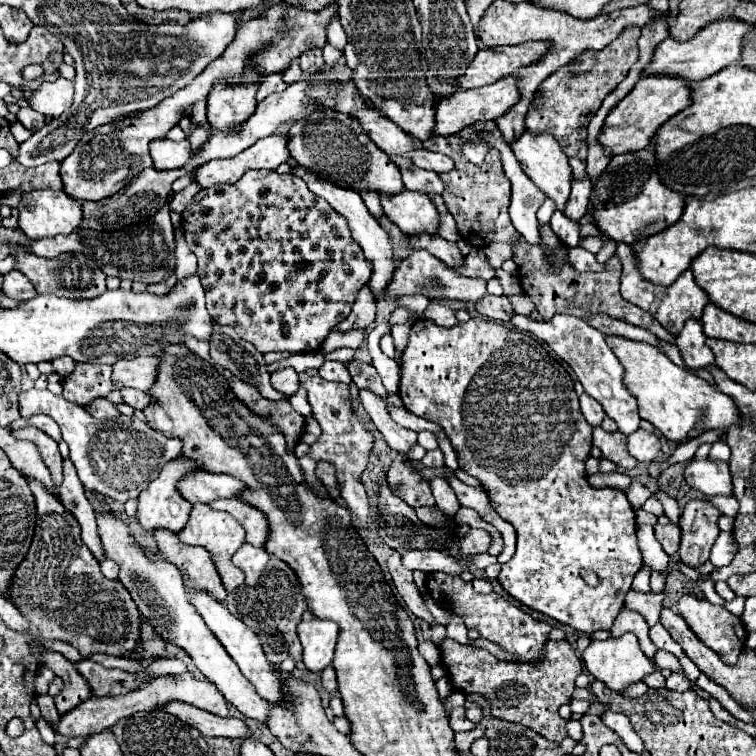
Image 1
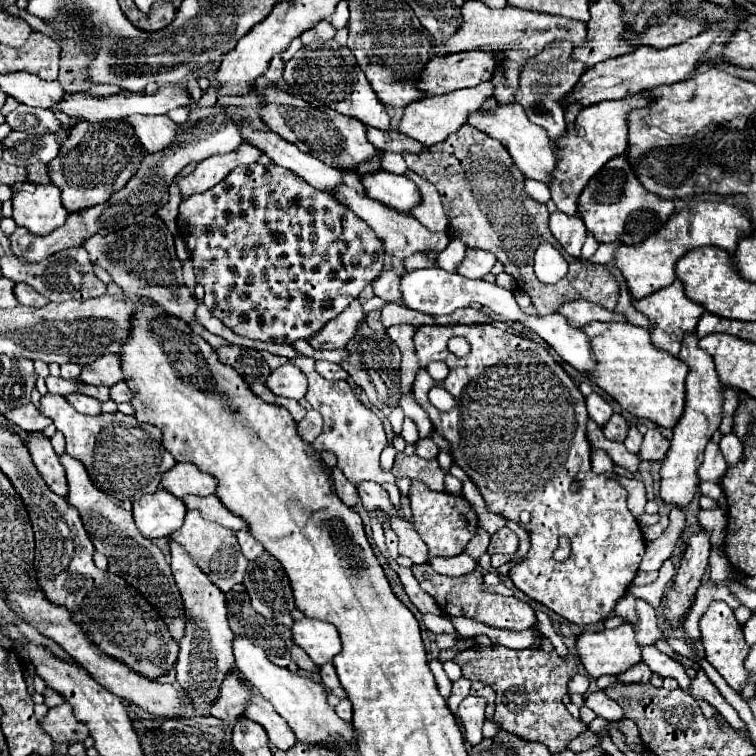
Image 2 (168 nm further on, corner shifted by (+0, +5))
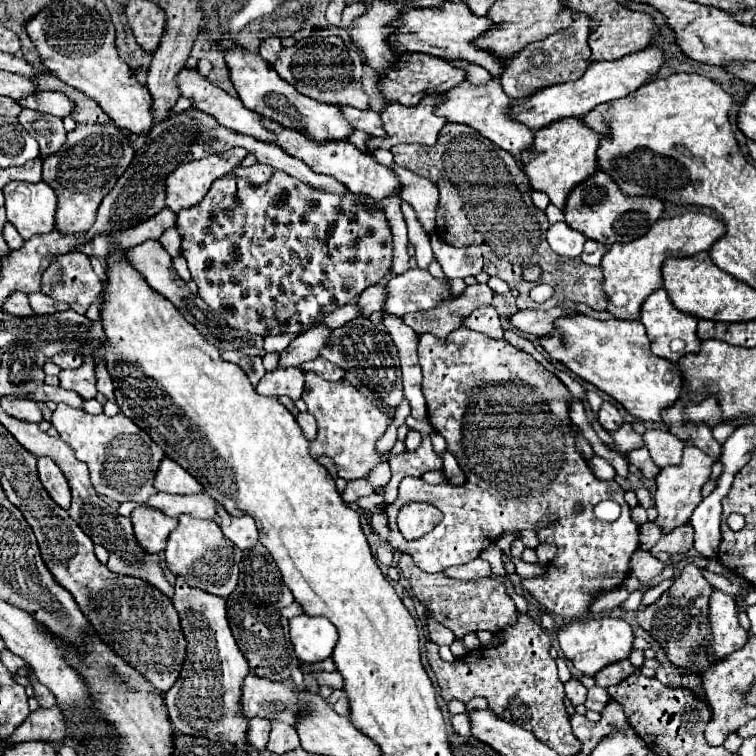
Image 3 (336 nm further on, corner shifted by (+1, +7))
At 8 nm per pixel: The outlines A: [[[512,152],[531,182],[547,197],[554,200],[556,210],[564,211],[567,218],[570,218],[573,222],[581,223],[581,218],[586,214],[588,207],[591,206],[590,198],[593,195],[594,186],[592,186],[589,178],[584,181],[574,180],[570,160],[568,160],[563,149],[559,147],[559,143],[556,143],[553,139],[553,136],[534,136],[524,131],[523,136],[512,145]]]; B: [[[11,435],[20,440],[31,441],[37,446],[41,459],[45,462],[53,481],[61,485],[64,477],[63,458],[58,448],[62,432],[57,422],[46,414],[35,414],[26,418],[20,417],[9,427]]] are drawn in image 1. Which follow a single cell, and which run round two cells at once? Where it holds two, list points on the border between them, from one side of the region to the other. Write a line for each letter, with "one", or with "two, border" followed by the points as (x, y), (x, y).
A: two, border (574, 180), (571, 183), (564, 210)
B: two, border (10, 429), (32, 425), (44, 431), (57, 442)

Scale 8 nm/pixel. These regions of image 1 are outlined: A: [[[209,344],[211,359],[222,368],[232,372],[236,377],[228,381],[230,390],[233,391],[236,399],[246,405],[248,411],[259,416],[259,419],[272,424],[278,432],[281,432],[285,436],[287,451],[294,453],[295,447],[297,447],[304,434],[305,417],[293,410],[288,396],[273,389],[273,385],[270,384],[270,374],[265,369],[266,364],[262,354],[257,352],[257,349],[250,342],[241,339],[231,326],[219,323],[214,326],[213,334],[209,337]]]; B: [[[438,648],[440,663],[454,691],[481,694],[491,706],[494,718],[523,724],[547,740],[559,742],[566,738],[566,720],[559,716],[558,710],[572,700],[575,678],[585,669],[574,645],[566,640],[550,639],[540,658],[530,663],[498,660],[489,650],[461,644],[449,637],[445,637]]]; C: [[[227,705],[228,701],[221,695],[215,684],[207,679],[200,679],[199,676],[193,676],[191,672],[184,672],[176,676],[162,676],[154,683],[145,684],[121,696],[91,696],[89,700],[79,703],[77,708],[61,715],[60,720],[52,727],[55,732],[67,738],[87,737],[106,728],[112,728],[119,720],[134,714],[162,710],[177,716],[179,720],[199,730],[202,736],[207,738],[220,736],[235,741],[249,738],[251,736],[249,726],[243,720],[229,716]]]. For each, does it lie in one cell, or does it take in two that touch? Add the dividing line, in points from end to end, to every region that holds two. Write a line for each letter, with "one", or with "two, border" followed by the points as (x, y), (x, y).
A: two, border (235, 378), (252, 384), (264, 397), (271, 400), (287, 399)
B: one
C: two, border (160, 709), (170, 701), (180, 701), (218, 715), (228, 715)

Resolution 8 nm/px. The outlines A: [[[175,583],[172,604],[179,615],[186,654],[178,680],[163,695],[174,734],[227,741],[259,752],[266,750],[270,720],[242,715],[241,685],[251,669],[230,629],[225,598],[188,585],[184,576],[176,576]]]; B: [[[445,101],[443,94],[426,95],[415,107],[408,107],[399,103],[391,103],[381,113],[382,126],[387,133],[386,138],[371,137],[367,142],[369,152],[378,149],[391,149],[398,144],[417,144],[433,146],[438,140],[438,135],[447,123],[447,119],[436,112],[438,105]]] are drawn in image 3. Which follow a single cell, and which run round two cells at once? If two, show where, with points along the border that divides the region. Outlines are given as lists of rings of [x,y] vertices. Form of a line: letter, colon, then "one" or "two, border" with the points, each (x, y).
A: two, border (248, 718), (245, 731), (247, 746)
B: one

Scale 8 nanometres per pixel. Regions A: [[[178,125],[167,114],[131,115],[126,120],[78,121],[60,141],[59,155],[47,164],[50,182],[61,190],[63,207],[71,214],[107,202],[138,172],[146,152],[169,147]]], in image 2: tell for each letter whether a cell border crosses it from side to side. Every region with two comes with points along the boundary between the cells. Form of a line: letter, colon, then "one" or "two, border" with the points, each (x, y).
A: two, border (125, 120), (130, 124), (135, 137), (146, 151)

